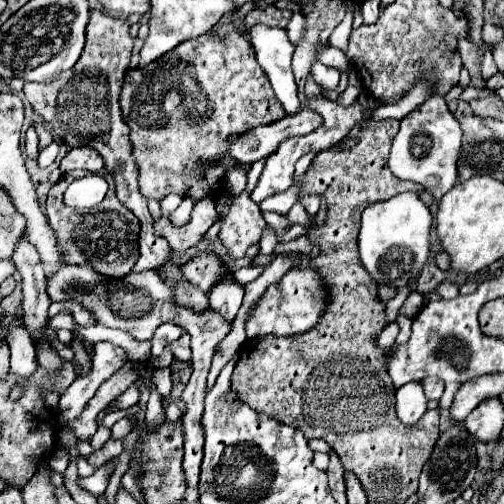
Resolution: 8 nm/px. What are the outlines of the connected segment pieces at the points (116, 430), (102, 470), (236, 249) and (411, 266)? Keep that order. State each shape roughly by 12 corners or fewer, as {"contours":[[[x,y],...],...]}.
{"contours":[[[129,417],[111,427],[113,437],[125,437],[133,429]],[[121,455],[101,465],[79,485],[93,495],[103,495]],[[265,159],[249,169],[247,189],[233,199],[219,237],[242,258],[261,239],[265,221],[249,193]],[[415,191],[363,211],[361,263],[405,287],[429,261],[431,211]]]}

